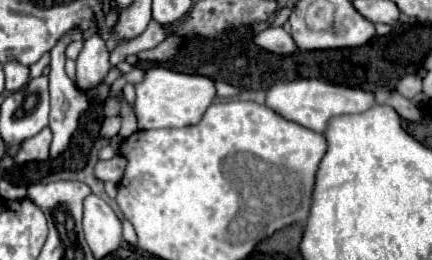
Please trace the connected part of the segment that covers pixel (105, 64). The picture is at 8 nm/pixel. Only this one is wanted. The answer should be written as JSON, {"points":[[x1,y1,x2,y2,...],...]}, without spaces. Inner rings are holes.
{"points":[[92,34,84,40,84,48,76,58,76,82,80,90,96,88,110,70,108,48,100,34]]}

